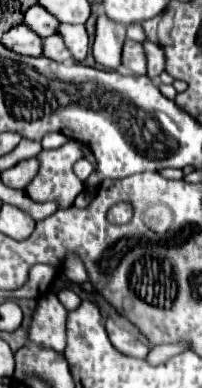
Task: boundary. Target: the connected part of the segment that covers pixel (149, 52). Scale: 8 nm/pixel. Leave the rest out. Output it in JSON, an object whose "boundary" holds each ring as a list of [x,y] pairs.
{"boundary":[[[144,41],[142,43],[144,53],[146,53],[146,65],[148,65],[148,77],[158,81],[158,75],[164,71],[164,53],[160,51],[158,43]]]}

